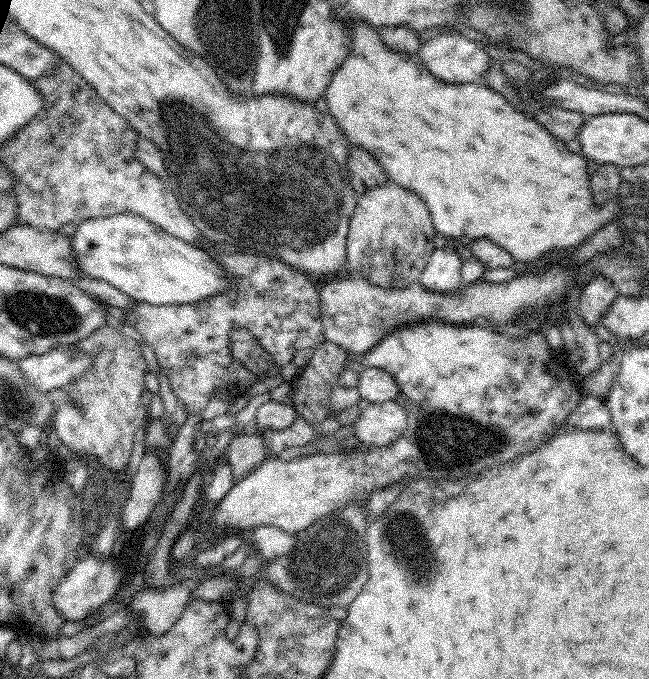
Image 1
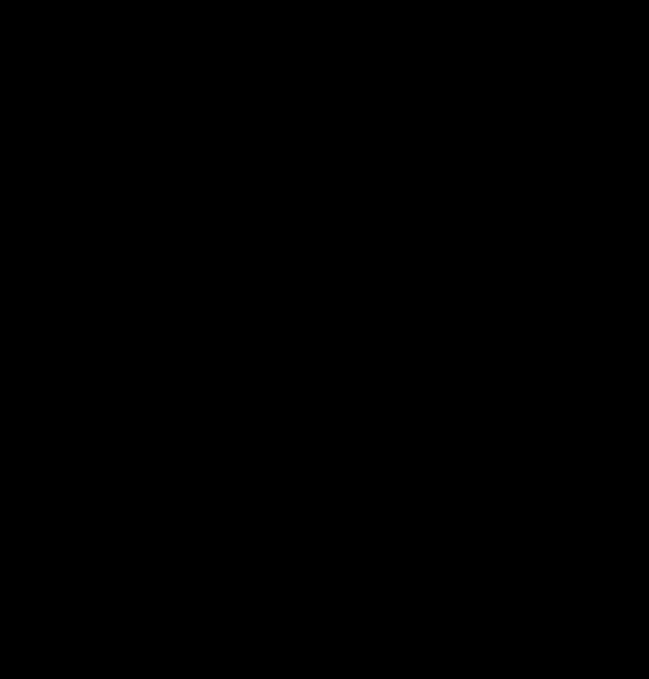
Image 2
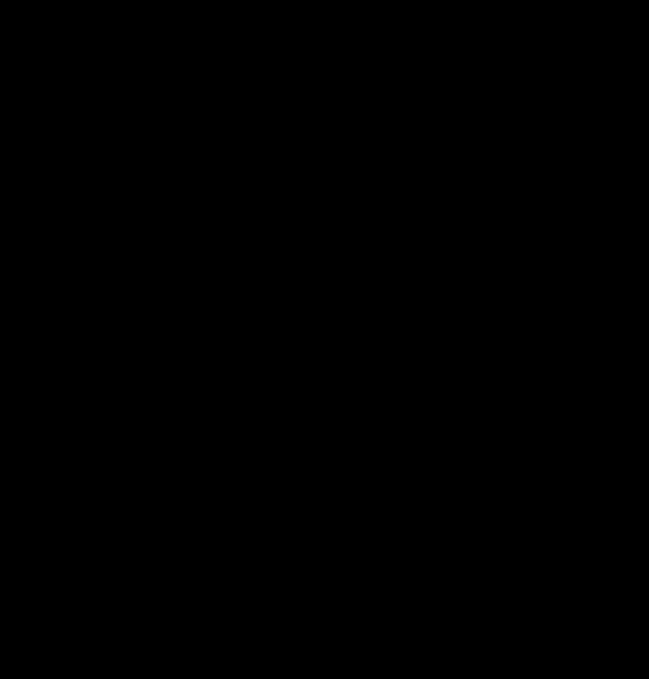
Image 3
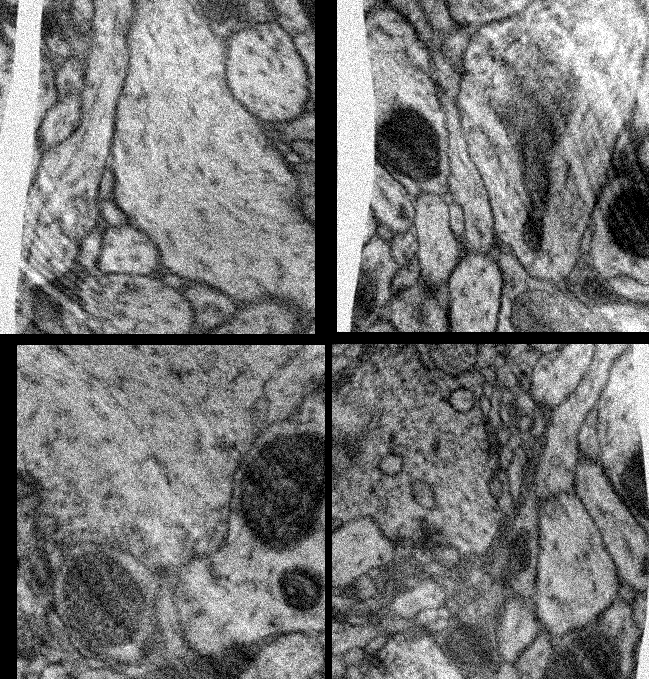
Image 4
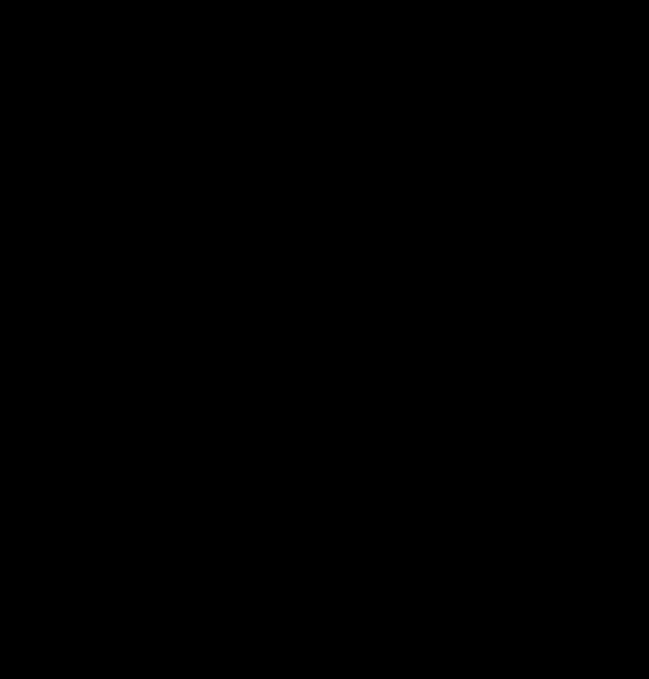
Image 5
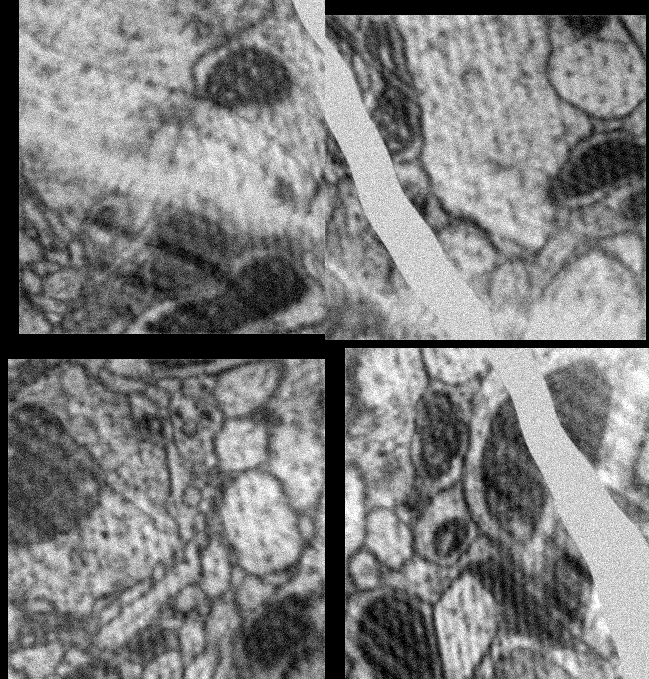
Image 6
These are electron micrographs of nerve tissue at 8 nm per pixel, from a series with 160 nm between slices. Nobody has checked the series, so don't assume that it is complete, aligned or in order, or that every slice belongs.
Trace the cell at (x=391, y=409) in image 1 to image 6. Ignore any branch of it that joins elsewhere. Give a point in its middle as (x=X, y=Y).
(x=240, y=392)

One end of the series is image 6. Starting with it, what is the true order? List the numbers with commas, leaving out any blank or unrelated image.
6, 4, 1

